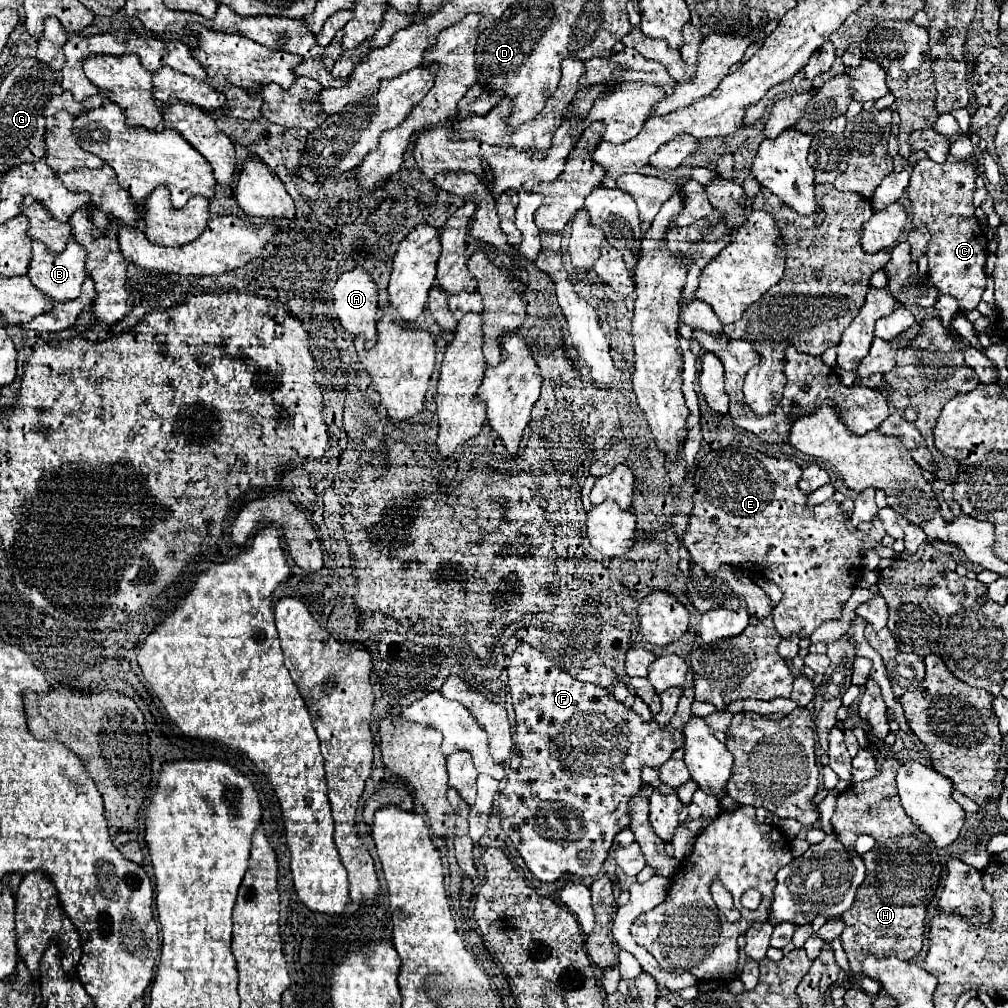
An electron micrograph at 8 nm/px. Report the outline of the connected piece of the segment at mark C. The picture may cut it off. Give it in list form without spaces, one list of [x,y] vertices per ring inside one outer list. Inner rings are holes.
[[[929,158],[919,160],[911,172],[909,182],[909,202],[913,212],[913,224],[925,224],[931,240],[927,248],[929,258],[929,278],[941,294],[957,298],[963,312],[977,308],[981,294],[987,286],[987,276],[983,272],[987,258],[987,236],[975,218],[973,192],[975,192],[975,170],[969,162],[943,162],[937,164]]]

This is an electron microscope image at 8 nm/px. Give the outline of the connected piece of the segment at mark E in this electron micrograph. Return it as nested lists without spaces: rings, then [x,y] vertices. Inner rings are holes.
[[[703,438],[703,440],[701,440],[701,448],[699,448],[699,454],[697,454],[697,458],[695,458],[695,466],[689,470],[689,474],[687,474],[689,478],[685,478],[685,480],[689,480],[689,482],[693,484],[695,492],[693,492],[693,496],[691,496],[691,498],[693,498],[693,510],[691,510],[689,526],[687,526],[683,536],[683,545],[688,550],[691,560],[693,560],[695,564],[703,566],[707,574],[715,572],[721,564],[747,566],[747,568],[763,570],[765,578],[773,580],[773,582],[781,588],[781,592],[783,592],[783,600],[777,604],[777,608],[773,608],[773,622],[775,622],[777,632],[779,632],[783,638],[789,638],[791,634],[797,634],[799,638],[803,638],[803,636],[813,634],[813,630],[815,630],[821,622],[825,622],[825,620],[839,620],[839,618],[841,618],[841,610],[843,610],[845,602],[849,600],[853,588],[857,586],[857,578],[859,578],[859,572],[861,572],[861,568],[863,568],[863,566],[861,566],[861,558],[863,558],[863,552],[865,552],[865,550],[874,548],[880,558],[894,558],[896,553],[892,548],[884,547],[881,544],[886,532],[883,530],[883,524],[881,524],[879,516],[875,516],[869,524],[865,524],[863,530],[851,532],[851,530],[847,530],[847,526],[845,526],[845,516],[847,516],[847,512],[841,508],[841,502],[829,498],[829,504],[807,506],[807,494],[803,494],[803,492],[799,490],[799,486],[797,486],[799,480],[801,480],[801,468],[799,468],[799,464],[797,464],[793,458],[787,458],[787,456],[783,456],[783,458],[771,456],[767,448],[769,448],[769,444],[761,442],[759,438]]]

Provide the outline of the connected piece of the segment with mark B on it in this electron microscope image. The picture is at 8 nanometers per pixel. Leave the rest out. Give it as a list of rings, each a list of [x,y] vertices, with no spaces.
[[[71,240],[65,248],[65,252],[55,254],[49,252],[47,246],[43,246],[41,242],[33,242],[33,260],[29,266],[27,276],[31,278],[31,282],[43,290],[45,294],[49,294],[55,302],[69,302],[73,298],[77,298],[81,294],[81,284],[87,278],[87,268],[85,268],[85,258],[87,252],[81,244],[77,244],[75,240]]]

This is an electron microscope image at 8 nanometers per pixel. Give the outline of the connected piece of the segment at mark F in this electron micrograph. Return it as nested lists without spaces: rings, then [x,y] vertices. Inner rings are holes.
[[[537,638],[537,642],[521,642],[521,646],[517,646],[517,650],[513,650],[513,662],[509,662],[509,688],[511,688],[511,702],[513,702],[513,708],[515,708],[515,718],[513,718],[513,754],[509,754],[509,758],[505,760],[505,774],[507,774],[507,780],[505,780],[505,786],[499,790],[499,798],[497,798],[497,814],[501,818],[501,828],[507,832],[507,836],[511,838],[513,846],[517,848],[517,852],[543,852],[545,854],[539,854],[539,856],[523,856],[521,858],[525,860],[529,872],[541,880],[541,882],[557,882],[557,880],[567,880],[567,878],[587,878],[587,876],[597,876],[605,858],[607,858],[607,852],[613,844],[613,838],[623,832],[625,828],[629,828],[629,800],[635,798],[643,786],[643,780],[641,780],[641,770],[645,766],[649,768],[657,768],[661,766],[663,762],[667,762],[671,758],[671,754],[683,746],[683,734],[677,732],[675,728],[671,726],[665,726],[661,728],[655,720],[651,722],[643,722],[633,710],[625,708],[621,702],[615,700],[613,696],[613,686],[617,682],[617,674],[607,674],[607,670],[603,670],[603,666],[599,666],[599,662],[593,662],[591,660],[567,660],[567,652],[545,652],[541,654],[539,650],[541,646],[541,638]],[[555,844],[561,846],[561,852],[565,852],[565,856],[553,856],[555,854]]]

